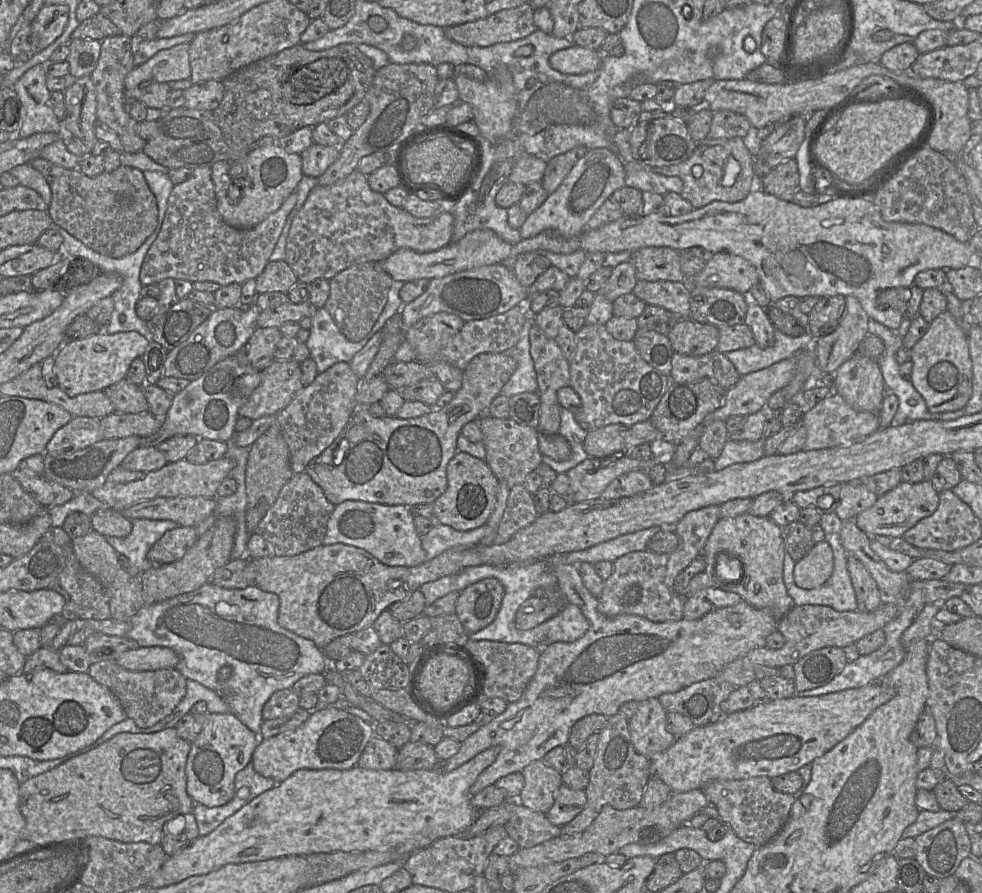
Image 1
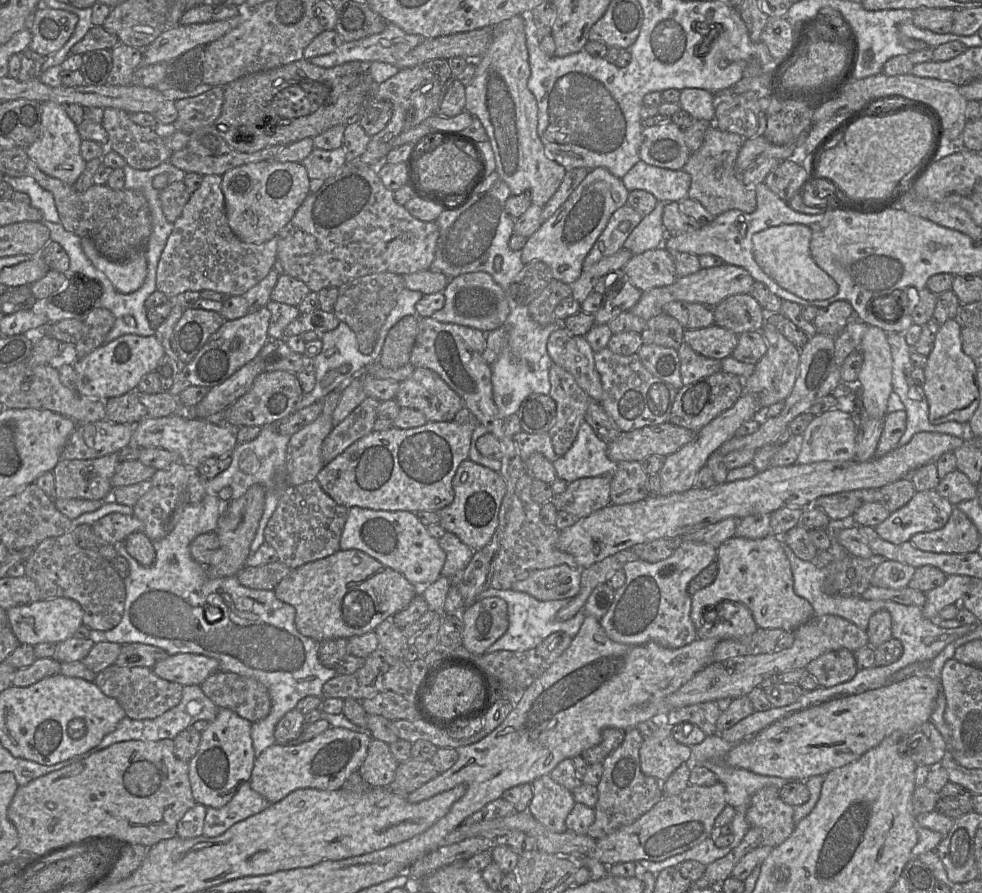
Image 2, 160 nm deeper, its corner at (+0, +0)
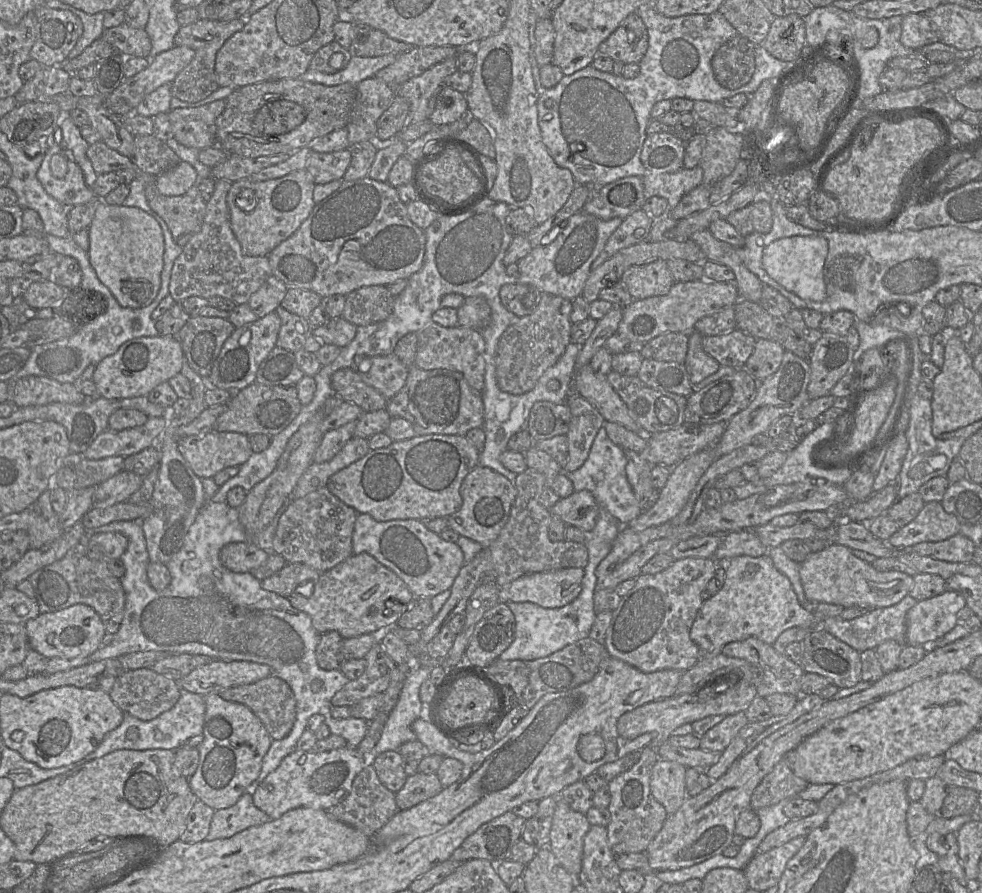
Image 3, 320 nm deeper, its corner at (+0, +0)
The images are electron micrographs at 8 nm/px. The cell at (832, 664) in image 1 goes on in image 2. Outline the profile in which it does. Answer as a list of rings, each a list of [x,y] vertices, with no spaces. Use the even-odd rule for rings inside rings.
[[[847,649],[828,651],[806,667],[820,687],[832,687],[851,680],[859,670],[854,653]]]

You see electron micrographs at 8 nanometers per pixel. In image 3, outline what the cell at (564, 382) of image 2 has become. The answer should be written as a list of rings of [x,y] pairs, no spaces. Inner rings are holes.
[[[576,391],[566,400],[571,414],[568,440],[568,462],[563,472],[572,472],[586,461],[593,441],[602,428],[604,418],[598,410]]]

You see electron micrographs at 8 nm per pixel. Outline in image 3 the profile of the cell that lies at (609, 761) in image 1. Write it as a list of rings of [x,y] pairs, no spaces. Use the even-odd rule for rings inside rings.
[[[650,746],[642,748],[637,763],[607,783],[610,793],[610,822],[606,829],[608,844],[615,854],[645,853],[668,817],[665,808],[650,790],[651,772],[658,757],[656,749]]]

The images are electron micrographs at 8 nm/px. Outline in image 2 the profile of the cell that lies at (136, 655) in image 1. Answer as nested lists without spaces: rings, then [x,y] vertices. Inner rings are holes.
[[[178,653],[158,661],[152,671],[162,679],[182,686],[201,685],[210,675],[220,671],[216,659],[201,654]]]

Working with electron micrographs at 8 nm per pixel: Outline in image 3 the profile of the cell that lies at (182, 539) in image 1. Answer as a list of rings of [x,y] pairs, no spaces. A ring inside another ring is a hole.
[[[232,542],[222,547],[219,559],[232,572],[251,573],[267,561],[270,552],[252,542]]]

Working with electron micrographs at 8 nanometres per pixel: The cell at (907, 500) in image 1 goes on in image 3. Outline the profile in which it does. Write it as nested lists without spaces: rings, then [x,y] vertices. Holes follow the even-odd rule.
[[[940,502],[925,503],[918,516],[904,527],[898,529],[888,542],[895,548],[912,548],[923,542],[941,542],[960,533],[961,524],[957,518],[947,513]]]

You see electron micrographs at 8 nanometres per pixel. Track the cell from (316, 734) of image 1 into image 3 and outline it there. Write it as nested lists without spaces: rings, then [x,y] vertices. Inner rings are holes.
[[[349,746],[330,751],[300,751],[287,755],[260,784],[251,789],[254,805],[270,820],[295,808],[329,810],[350,791],[356,775],[365,767],[365,756]]]

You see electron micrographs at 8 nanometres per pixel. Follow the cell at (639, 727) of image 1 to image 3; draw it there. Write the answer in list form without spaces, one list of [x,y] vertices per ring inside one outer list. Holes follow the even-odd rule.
[[[661,758],[652,768],[651,794],[665,808],[668,815],[674,814],[688,797],[685,784],[686,769],[682,764]]]

